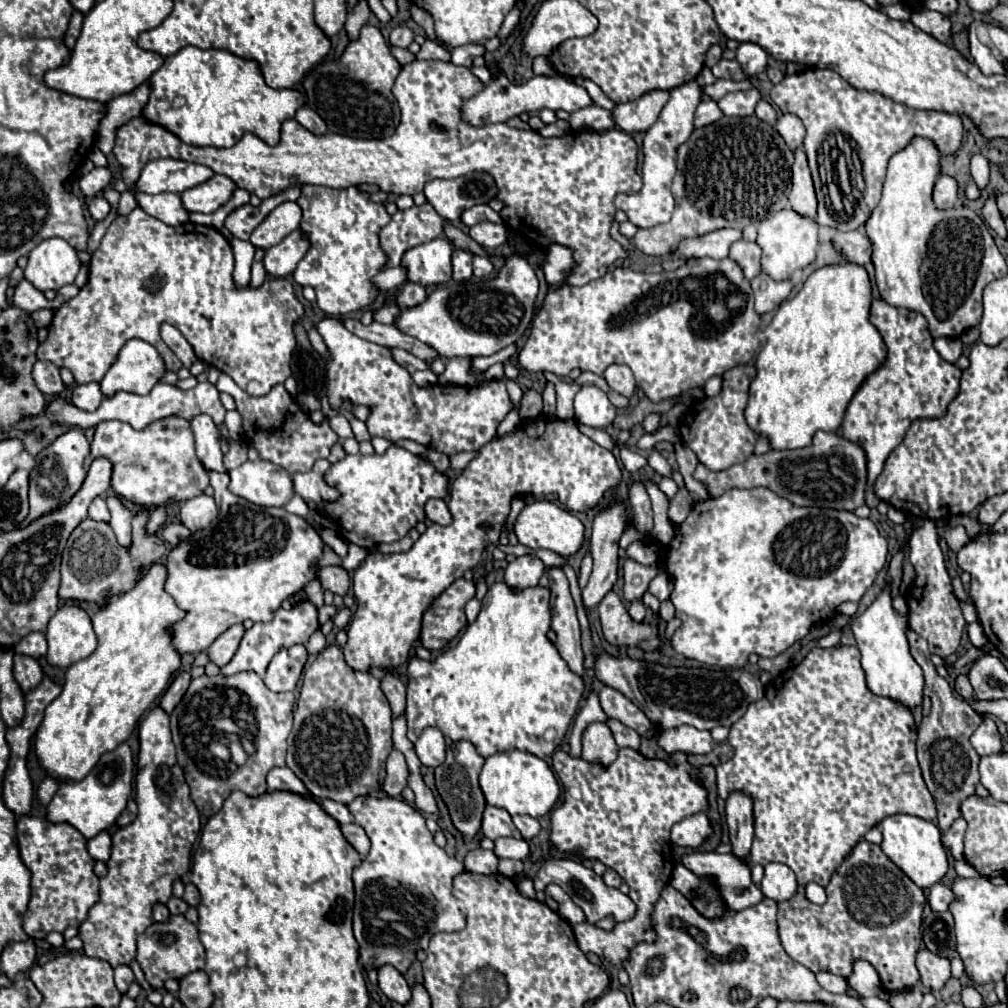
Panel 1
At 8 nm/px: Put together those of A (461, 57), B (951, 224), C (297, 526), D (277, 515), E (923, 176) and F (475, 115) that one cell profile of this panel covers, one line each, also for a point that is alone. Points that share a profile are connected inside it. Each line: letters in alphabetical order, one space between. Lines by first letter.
A
B E
C D
F

